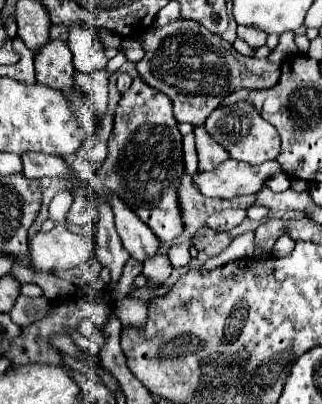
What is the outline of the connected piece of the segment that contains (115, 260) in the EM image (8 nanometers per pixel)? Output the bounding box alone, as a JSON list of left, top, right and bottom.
[95,206,129,292]

